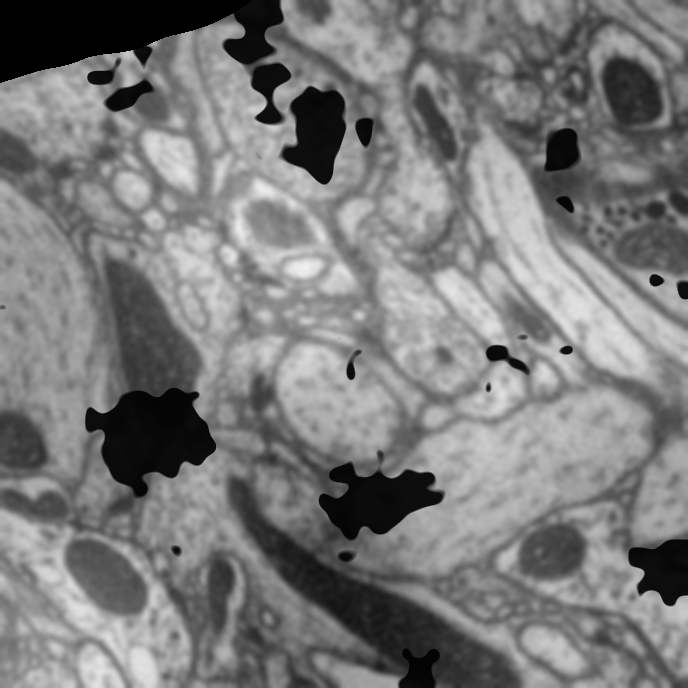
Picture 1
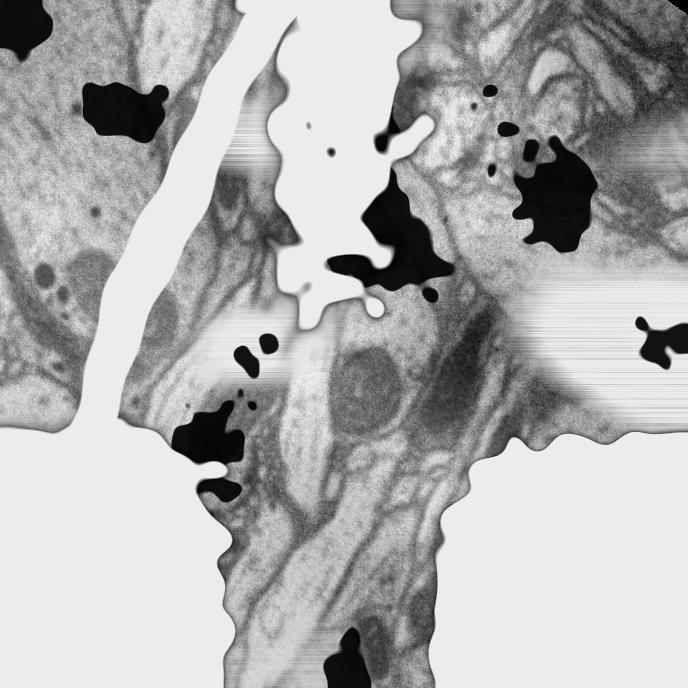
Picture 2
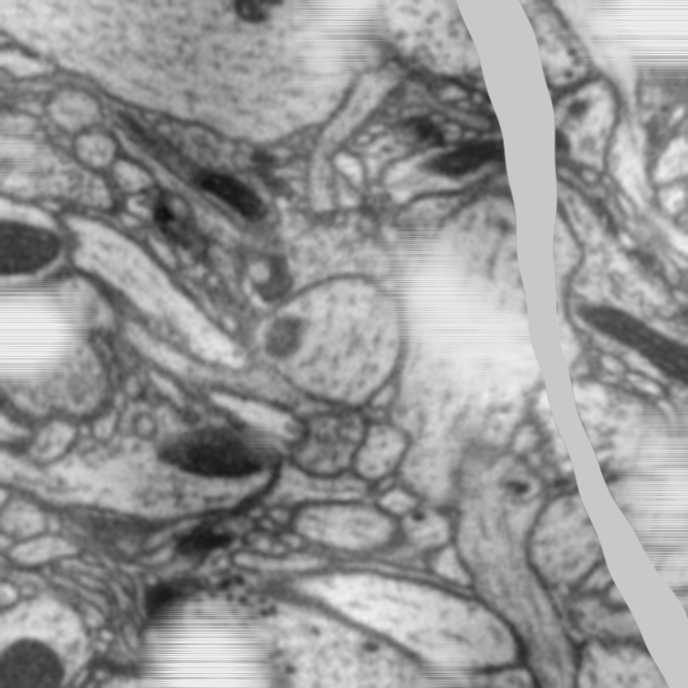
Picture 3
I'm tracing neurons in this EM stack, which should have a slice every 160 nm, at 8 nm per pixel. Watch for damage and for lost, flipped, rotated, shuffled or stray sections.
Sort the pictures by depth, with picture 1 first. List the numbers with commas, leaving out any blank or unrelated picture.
1, 3, 2

